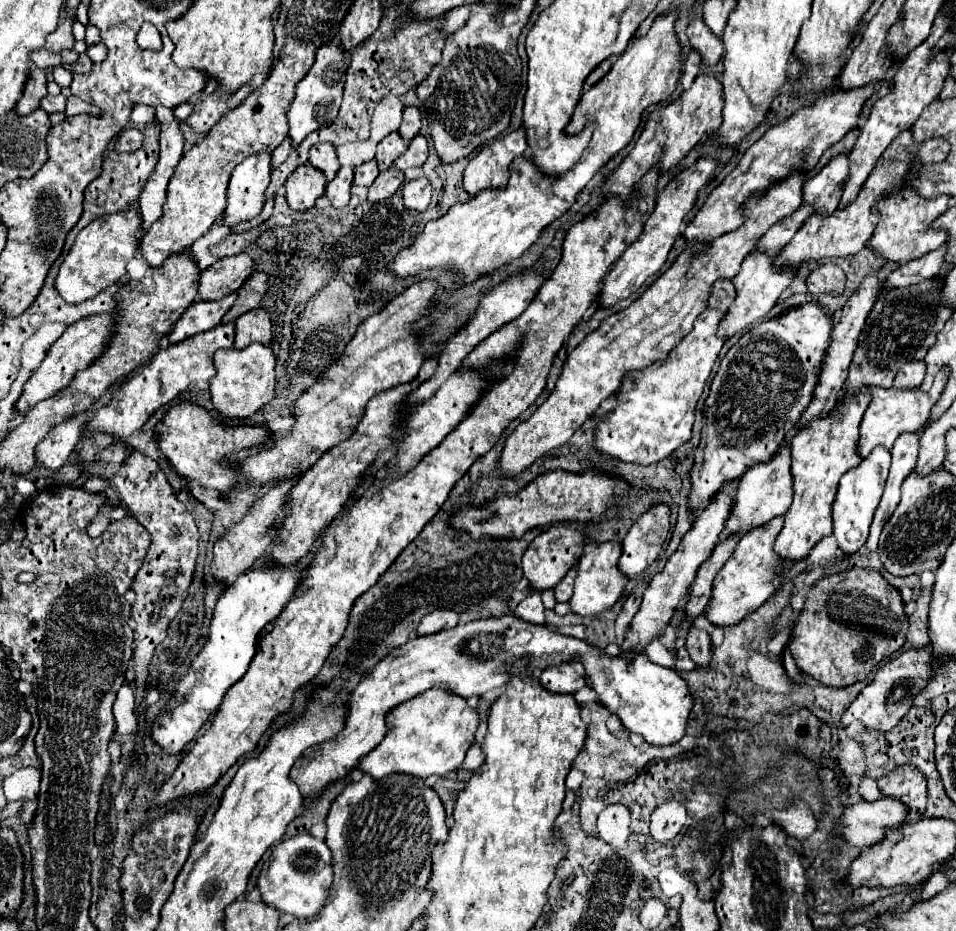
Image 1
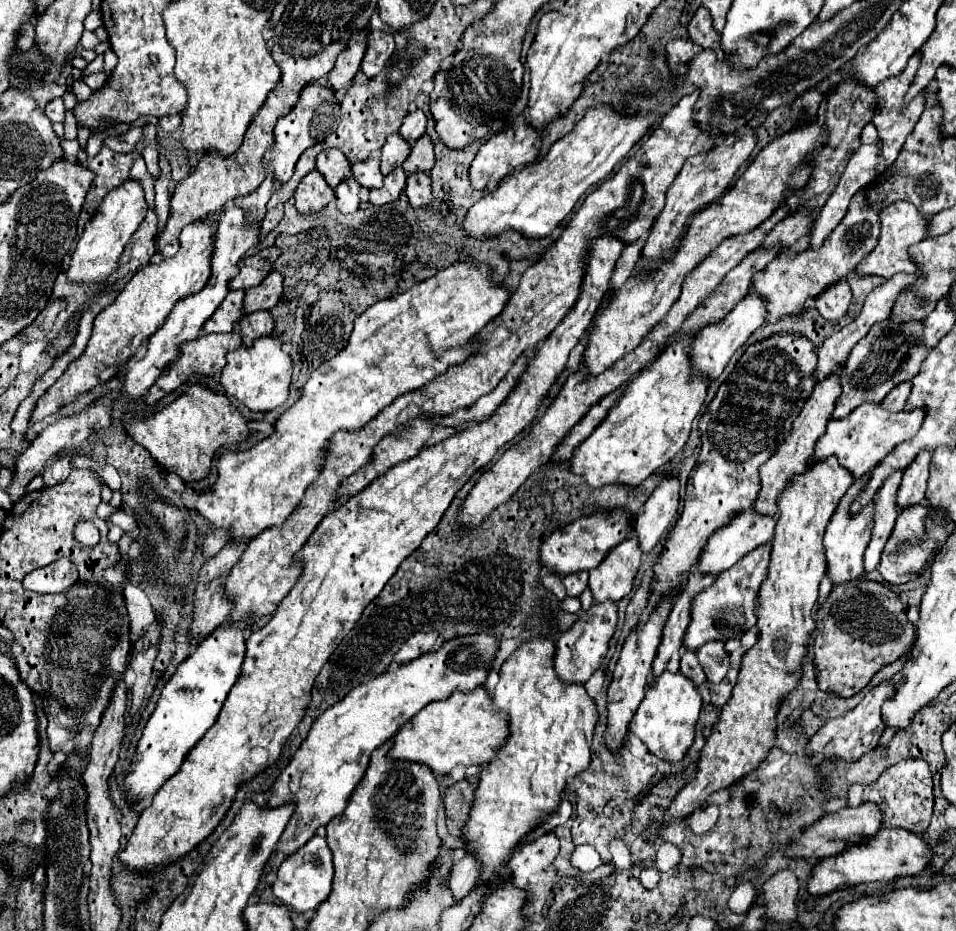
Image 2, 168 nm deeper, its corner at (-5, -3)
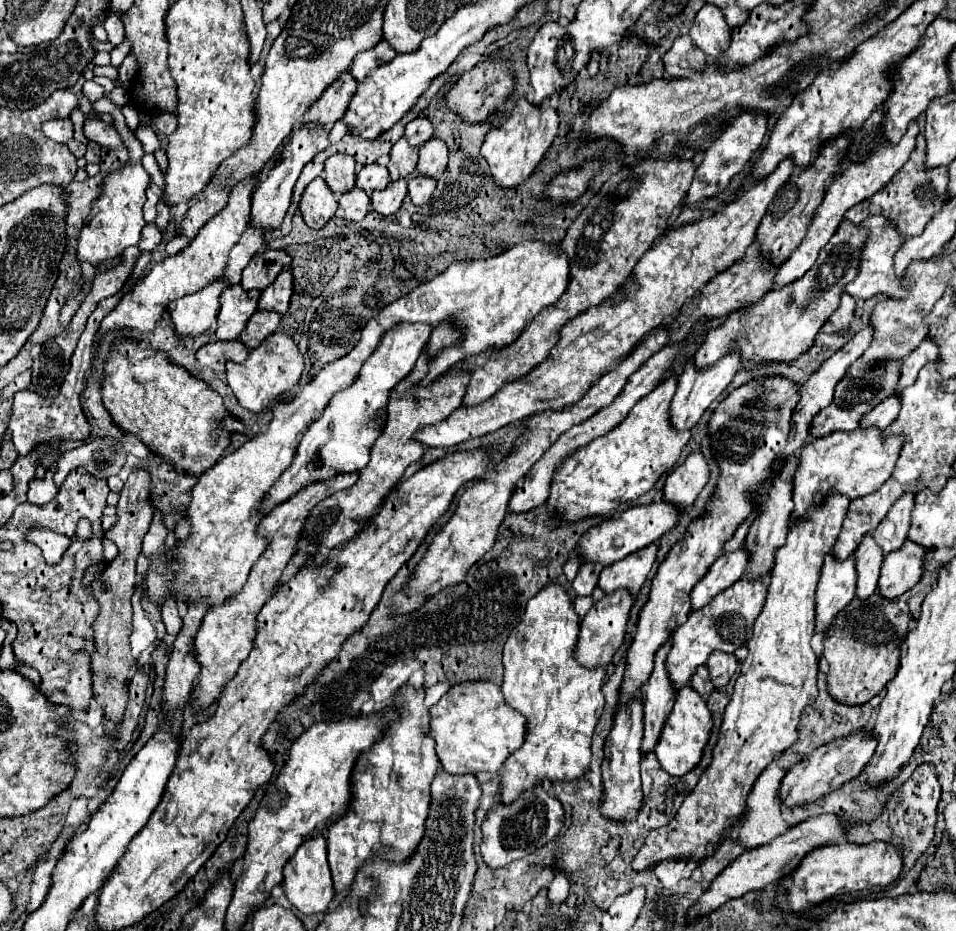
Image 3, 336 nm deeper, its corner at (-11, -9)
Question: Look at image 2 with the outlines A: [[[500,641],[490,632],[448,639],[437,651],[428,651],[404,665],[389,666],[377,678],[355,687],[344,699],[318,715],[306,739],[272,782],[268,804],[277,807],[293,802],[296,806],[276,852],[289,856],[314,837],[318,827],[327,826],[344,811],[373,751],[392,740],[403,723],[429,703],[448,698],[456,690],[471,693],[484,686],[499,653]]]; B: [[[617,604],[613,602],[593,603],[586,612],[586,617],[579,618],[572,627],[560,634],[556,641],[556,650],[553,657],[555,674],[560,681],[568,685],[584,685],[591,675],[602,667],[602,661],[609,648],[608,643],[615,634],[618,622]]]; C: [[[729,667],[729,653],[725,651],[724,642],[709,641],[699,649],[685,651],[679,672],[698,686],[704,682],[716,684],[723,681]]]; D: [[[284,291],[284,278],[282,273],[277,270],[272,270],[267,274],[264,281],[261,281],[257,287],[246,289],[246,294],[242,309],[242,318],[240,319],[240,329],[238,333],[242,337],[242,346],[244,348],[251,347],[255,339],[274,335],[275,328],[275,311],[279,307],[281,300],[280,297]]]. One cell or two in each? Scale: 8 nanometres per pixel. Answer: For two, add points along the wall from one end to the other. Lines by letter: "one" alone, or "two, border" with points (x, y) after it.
A: one
B: one
C: two, border (696, 650), (696, 659), (706, 681)
D: two, border (272, 311), (256, 310), (242, 316)

